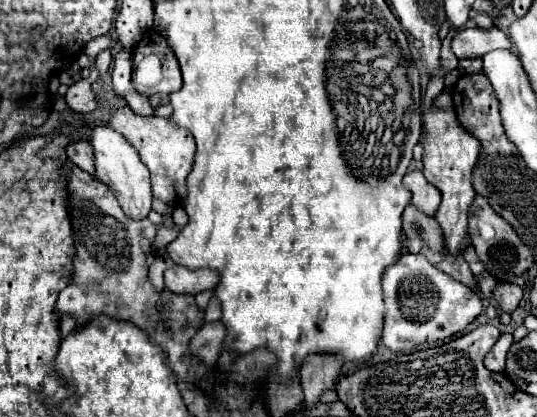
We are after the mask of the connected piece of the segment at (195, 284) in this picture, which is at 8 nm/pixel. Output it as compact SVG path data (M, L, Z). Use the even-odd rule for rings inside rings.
M171 266L165 270L165 288L175 294L199 294L203 290L213 290L215 272L211 270L189 270L183 266Z

